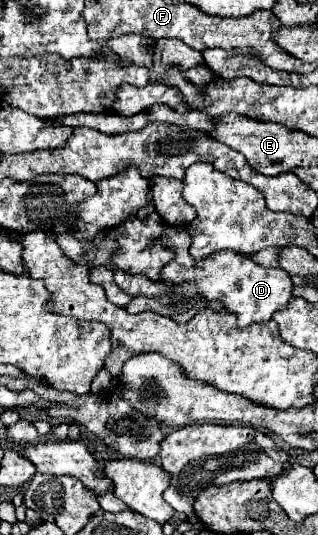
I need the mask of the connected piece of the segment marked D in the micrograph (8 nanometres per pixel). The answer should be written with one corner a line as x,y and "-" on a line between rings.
175,226
167,228
167,236
163,238
163,242
167,244
167,248
175,252
175,258
163,268
161,278
171,280
173,284
193,282
207,300
221,300
229,312
237,314
239,326
271,320
273,312
285,308
291,298
293,282
283,268
261,268
253,260
231,250
215,252
213,256
203,260
191,260
189,256
191,238
183,228

